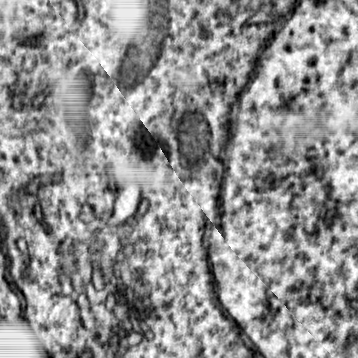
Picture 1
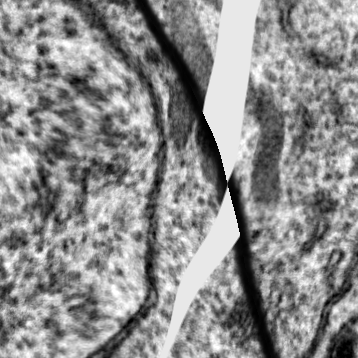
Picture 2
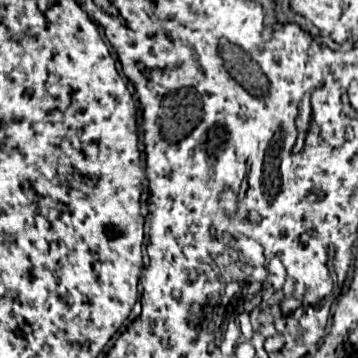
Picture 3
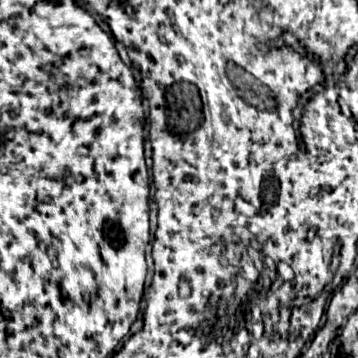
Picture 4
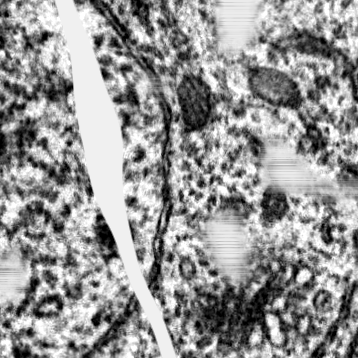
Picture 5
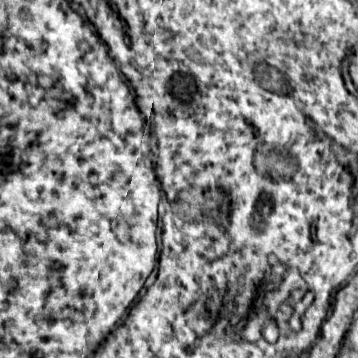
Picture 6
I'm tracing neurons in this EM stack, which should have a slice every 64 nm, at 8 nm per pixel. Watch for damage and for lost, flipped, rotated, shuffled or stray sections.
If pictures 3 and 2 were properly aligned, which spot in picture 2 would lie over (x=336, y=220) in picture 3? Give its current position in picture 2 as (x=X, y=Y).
(x=347, y=228)

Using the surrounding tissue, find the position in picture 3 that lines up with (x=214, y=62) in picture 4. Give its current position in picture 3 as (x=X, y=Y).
(x=219, y=60)

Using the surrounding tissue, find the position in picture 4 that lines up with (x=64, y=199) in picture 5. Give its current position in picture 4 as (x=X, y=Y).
(x=73, y=188)

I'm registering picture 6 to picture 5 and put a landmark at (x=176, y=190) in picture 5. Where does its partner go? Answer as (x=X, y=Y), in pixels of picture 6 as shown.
(x=168, y=179)

